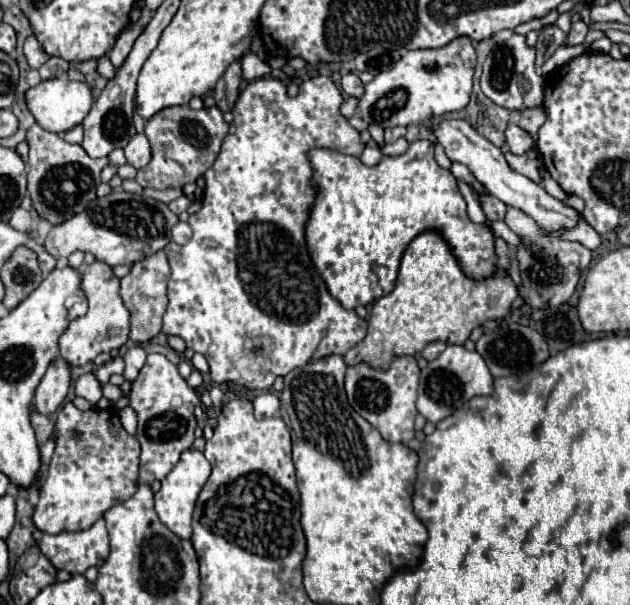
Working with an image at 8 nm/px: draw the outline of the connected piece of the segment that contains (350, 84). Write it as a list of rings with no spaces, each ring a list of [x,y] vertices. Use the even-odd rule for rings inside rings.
[[[349,72],[341,78],[341,86],[343,86],[343,92],[347,96],[355,96],[359,98],[363,94],[363,82],[359,80],[359,76],[355,72]]]

